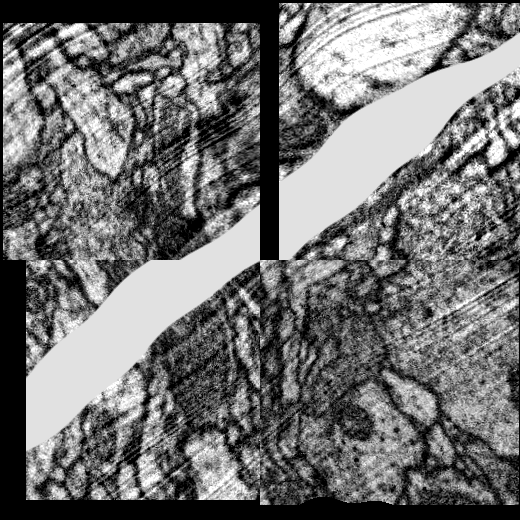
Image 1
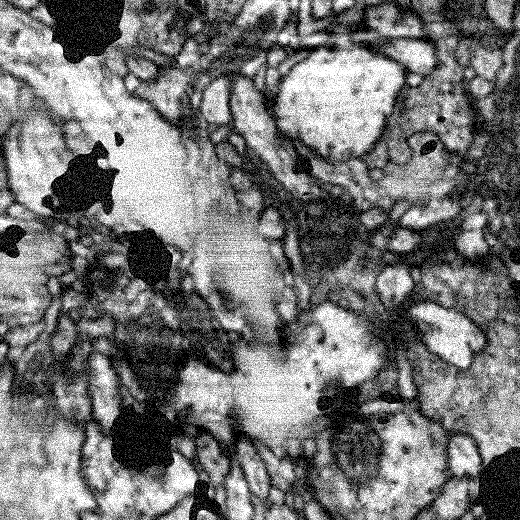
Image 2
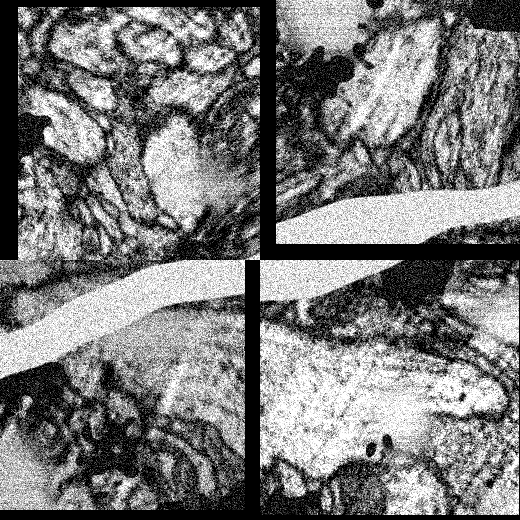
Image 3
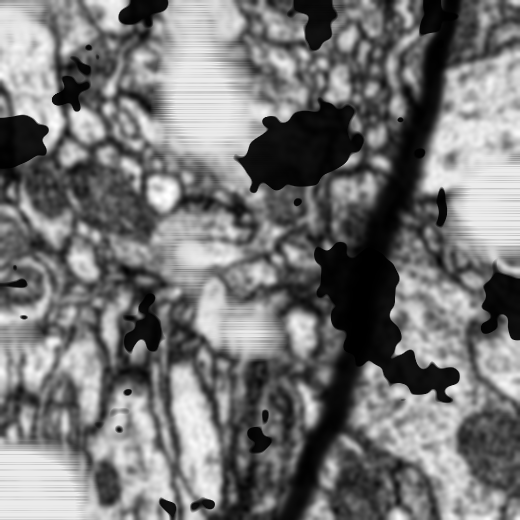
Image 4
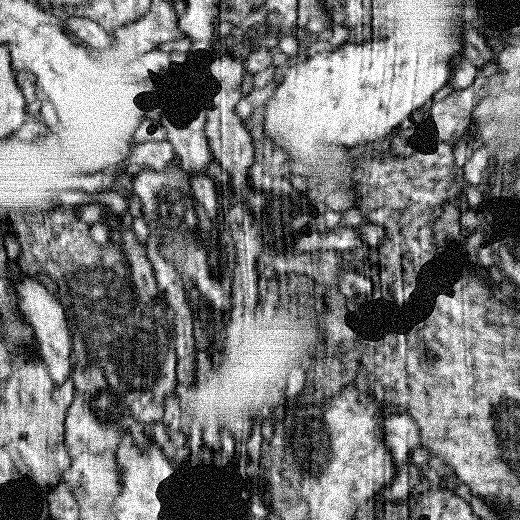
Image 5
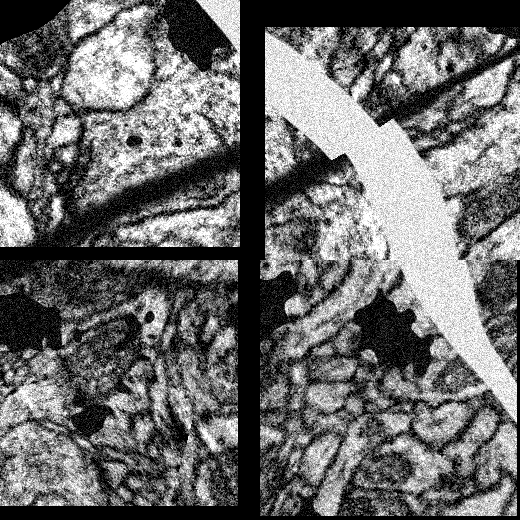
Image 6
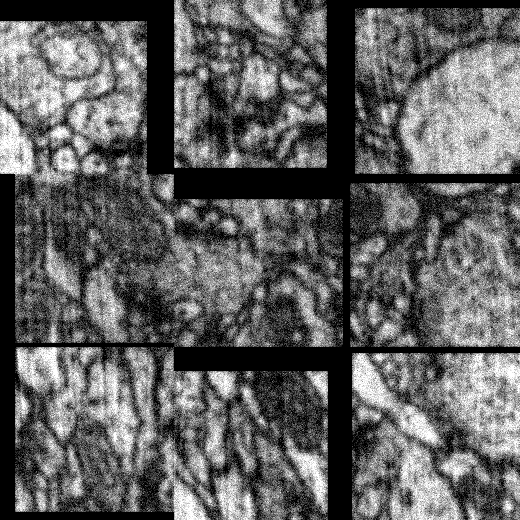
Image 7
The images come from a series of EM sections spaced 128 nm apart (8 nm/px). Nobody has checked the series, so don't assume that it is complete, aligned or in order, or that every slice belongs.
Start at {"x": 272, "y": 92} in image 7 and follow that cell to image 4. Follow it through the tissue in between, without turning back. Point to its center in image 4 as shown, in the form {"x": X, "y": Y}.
{"x": 341, "y": 81}

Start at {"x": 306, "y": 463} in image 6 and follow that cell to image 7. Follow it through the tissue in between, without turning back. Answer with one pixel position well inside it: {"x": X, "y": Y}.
{"x": 104, "y": 301}

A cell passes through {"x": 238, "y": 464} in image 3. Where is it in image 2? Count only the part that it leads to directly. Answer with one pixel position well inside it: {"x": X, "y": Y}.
{"x": 215, "y": 461}

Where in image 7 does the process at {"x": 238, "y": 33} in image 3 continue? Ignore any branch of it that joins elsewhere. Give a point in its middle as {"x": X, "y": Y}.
{"x": 110, "y": 123}

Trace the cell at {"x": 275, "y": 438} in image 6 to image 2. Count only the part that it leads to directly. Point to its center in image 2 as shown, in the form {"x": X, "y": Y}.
{"x": 191, "y": 53}

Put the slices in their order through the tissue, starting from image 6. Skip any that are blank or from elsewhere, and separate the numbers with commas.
6, 4, 7, 1, 5, 2, 3

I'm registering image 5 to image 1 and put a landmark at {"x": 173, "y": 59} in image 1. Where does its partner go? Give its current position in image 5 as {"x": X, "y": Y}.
{"x": 174, "y": 48}

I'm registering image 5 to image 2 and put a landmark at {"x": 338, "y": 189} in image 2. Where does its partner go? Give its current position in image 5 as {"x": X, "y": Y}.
{"x": 312, "y": 182}

